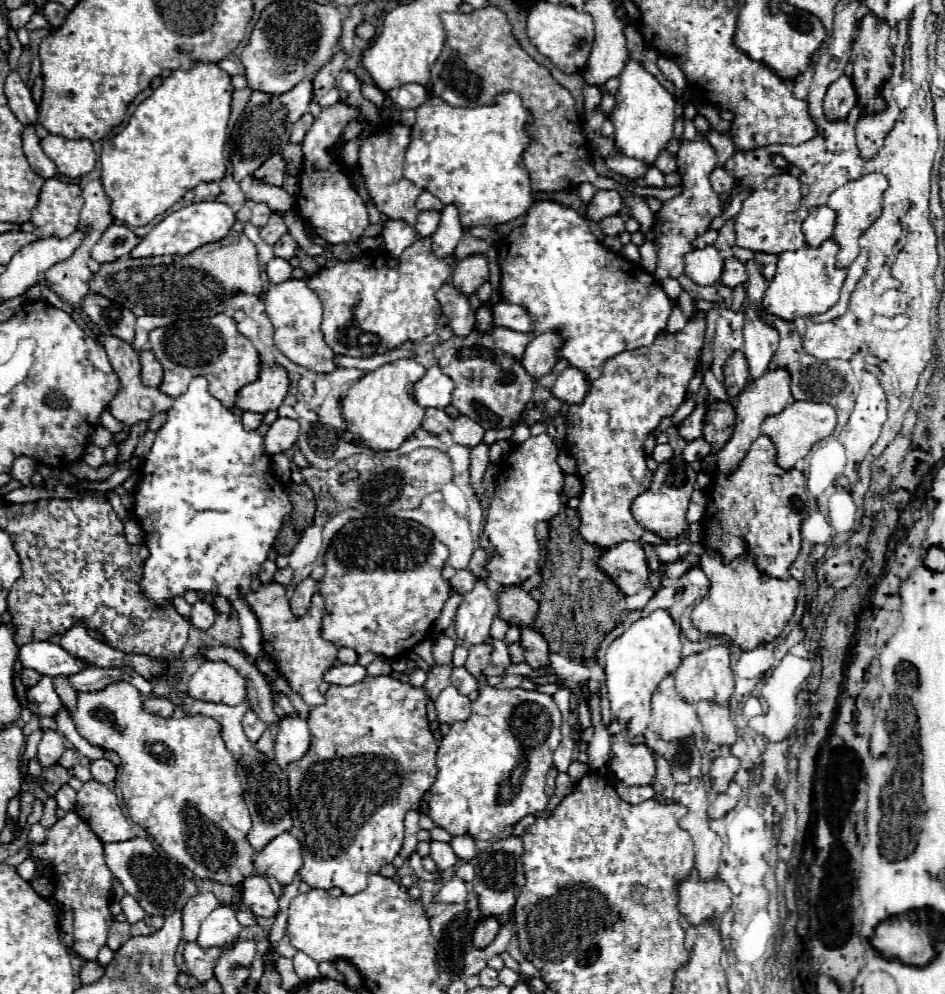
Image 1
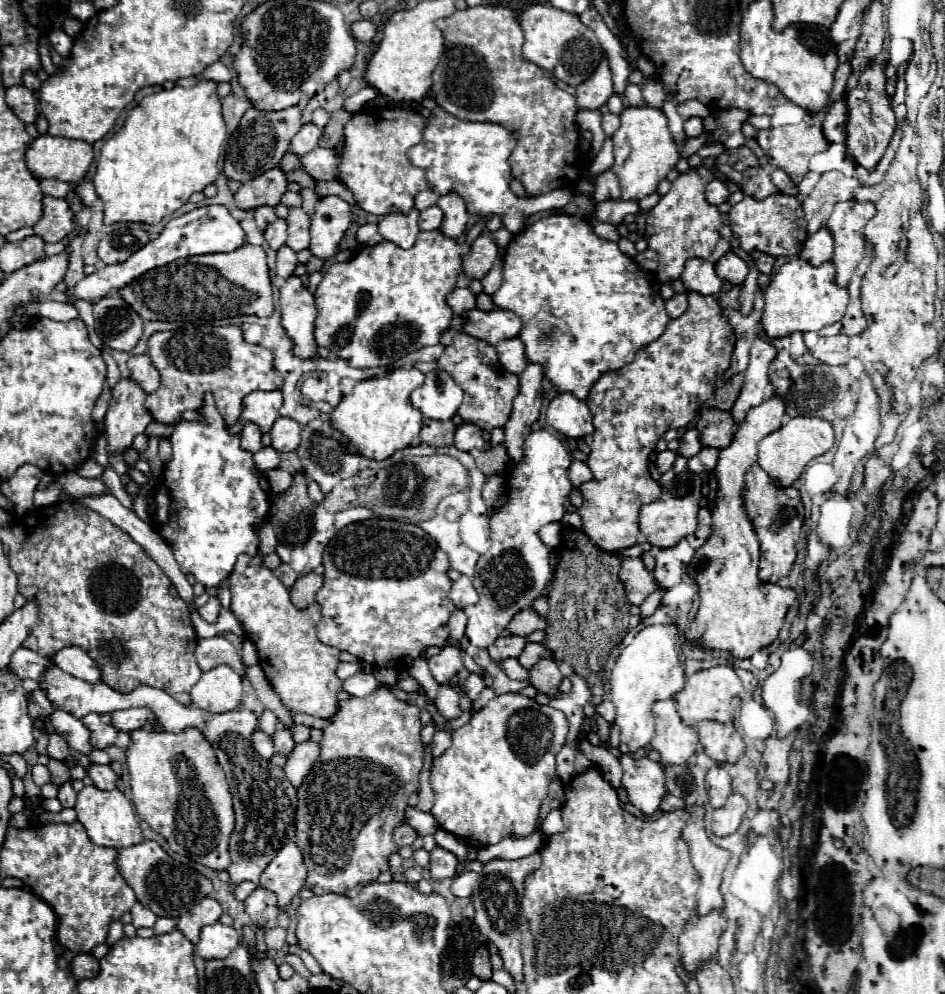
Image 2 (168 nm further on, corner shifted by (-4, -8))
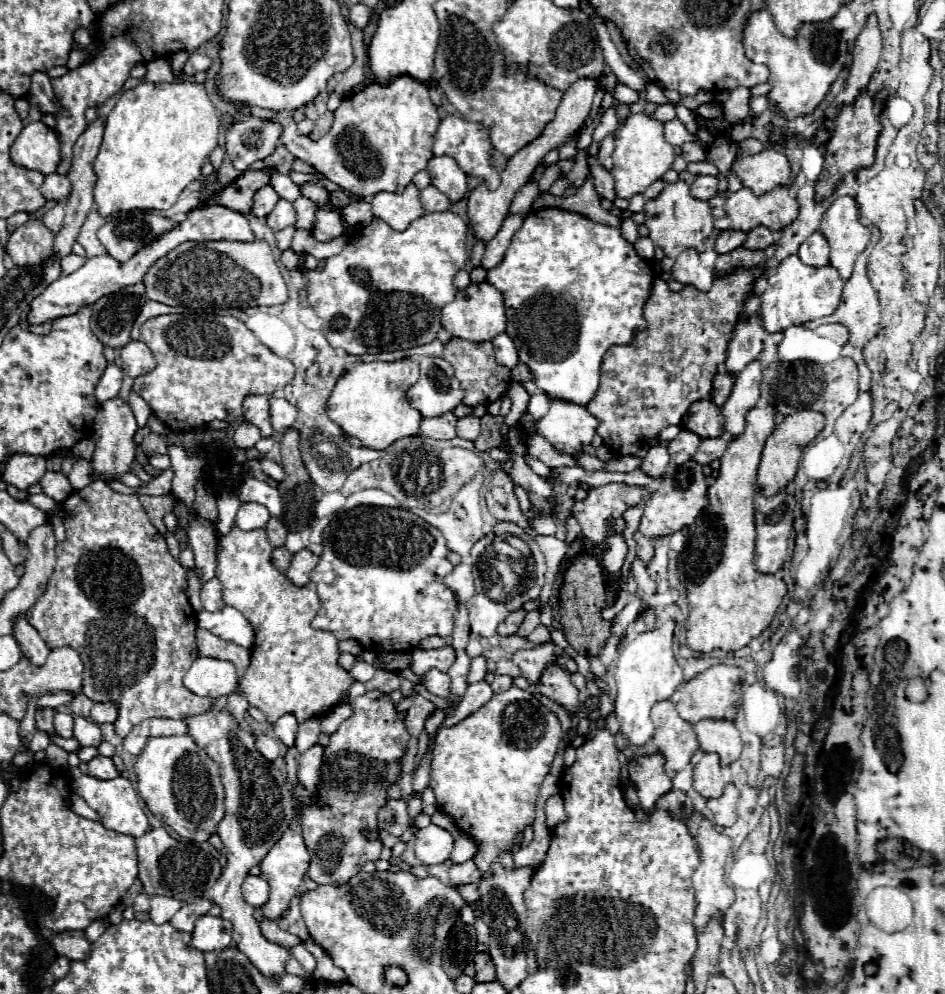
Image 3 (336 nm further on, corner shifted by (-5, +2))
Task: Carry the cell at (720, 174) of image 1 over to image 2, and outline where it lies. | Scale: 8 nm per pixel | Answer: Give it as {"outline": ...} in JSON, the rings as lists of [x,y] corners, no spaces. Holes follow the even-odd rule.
{"outline":[[[715,178],[715,180],[711,180],[707,184],[707,202],[711,202],[713,206],[719,206],[727,198],[729,198],[729,190],[727,190],[727,186],[719,178]]]}

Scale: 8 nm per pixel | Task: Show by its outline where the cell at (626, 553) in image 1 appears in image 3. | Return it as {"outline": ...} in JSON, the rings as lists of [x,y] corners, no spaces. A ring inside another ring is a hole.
{"outline":[[[634,560],[632,564],[632,578],[638,586],[638,596],[640,598],[646,598],[646,596],[652,596],[656,592],[656,582],[650,578],[648,570],[646,570],[646,564],[642,560]]]}

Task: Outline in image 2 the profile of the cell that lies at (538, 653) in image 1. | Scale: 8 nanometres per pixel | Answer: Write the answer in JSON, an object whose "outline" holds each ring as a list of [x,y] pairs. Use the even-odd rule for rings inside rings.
{"outline":[[[539,660],[531,670],[531,686],[537,688],[539,692],[547,696],[557,696],[559,694],[559,684],[563,680],[563,674],[559,672],[559,666],[555,660]]]}

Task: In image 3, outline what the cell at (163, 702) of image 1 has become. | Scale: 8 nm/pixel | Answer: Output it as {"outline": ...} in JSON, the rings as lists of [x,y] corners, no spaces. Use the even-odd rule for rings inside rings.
{"outline":[[[112,702],[94,704],[94,708],[90,712],[90,718],[98,724],[114,723],[118,718],[118,706],[112,704]]]}

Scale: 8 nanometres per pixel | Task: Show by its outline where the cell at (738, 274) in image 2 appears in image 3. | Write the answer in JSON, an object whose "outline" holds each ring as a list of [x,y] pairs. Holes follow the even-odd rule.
{"outline":[[[726,230],[718,236],[716,240],[716,252],[718,254],[728,254],[746,242],[746,232],[736,232],[736,230]]]}

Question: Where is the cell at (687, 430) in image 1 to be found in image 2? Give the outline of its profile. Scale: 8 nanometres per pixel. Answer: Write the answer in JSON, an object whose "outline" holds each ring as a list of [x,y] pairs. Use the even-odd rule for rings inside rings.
{"outline":[[[695,428],[687,430],[681,440],[679,440],[679,448],[677,448],[677,454],[683,456],[683,458],[693,458],[695,454],[699,454],[701,450],[701,442],[699,442],[699,432]]]}

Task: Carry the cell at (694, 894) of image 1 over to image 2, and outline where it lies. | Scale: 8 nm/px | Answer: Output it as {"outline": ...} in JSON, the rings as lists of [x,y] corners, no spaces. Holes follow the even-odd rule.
{"outline":[[[717,910],[709,912],[707,916],[699,916],[697,922],[685,924],[685,932],[679,938],[679,954],[687,974],[693,974],[699,964],[715,958],[717,944],[725,928],[727,920]]]}

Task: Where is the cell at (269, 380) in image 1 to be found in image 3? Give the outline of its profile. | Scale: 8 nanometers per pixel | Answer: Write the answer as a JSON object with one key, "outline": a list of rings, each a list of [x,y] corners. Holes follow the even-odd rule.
{"outline":[[[250,394],[244,398],[244,418],[256,424],[262,436],[272,436],[274,430],[270,426],[270,396],[268,394]]]}

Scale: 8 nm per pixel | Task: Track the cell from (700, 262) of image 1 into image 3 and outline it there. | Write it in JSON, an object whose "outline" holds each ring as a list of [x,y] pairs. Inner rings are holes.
{"outline":[[[688,248],[676,258],[676,264],[672,268],[672,276],[674,276],[674,280],[678,280],[682,284],[692,284],[702,292],[708,292],[712,288],[714,278],[716,278],[716,270],[704,266],[700,262],[698,252],[694,248]]]}

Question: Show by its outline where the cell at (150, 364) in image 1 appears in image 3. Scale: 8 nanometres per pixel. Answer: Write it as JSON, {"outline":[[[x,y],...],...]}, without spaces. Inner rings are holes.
{"outline":[[[130,340],[122,348],[120,356],[122,356],[122,370],[130,378],[138,378],[138,376],[148,374],[156,368],[156,360],[154,360],[150,348],[142,340],[136,340],[136,342]]]}

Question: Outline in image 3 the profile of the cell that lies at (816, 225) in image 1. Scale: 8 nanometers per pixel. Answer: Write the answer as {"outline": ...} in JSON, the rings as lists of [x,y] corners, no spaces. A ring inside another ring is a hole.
{"outline":[[[814,232],[812,236],[804,240],[804,244],[798,250],[798,256],[804,264],[824,266],[828,264],[828,252],[830,252],[830,246],[828,246],[826,236],[822,232]]]}

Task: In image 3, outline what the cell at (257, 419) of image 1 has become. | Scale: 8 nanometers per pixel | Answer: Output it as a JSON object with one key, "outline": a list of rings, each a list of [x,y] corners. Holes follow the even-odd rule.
{"outline":[[[242,422],[240,426],[238,426],[238,430],[236,430],[236,434],[234,434],[234,444],[236,444],[236,448],[242,448],[242,450],[246,450],[246,448],[252,448],[258,440],[260,440],[260,430],[254,426],[254,424],[250,424],[250,422]]]}

